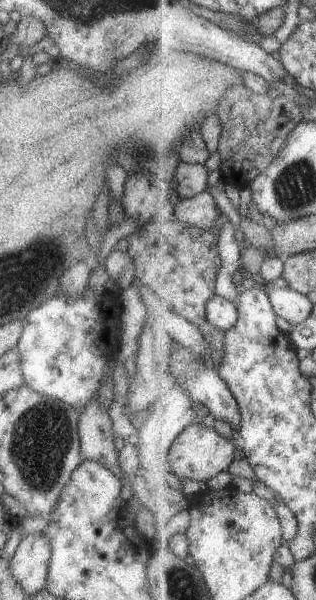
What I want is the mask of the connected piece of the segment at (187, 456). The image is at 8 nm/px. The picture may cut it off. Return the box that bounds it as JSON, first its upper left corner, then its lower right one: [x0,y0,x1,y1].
[170,422,237,481]

